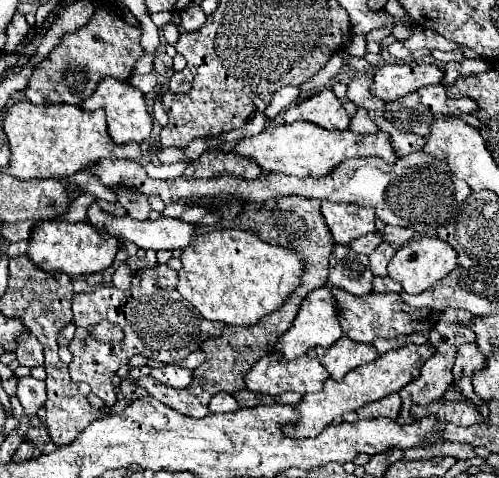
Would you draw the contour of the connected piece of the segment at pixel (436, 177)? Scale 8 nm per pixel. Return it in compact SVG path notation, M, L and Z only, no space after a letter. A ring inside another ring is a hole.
M417 151L411 155L401 157L393 165L385 163L379 157L361 157L361 159L347 159L343 161L333 173L329 173L323 179L313 177L289 177L289 175L275 175L275 173L263 173L261 177L247 181L233 175L221 175L213 179L173 179L173 181L161 181L147 177L145 169L137 161L127 159L105 159L99 161L91 171L101 179L105 187L117 189L121 185L125 187L137 187L145 195L159 195L167 205L175 203L181 197L217 197L221 193L237 195L241 199L253 199L253 201L267 201L271 197L279 195L303 195L307 199L331 199L335 203L355 203L365 207L375 207L377 217L387 225L399 225L399 227L413 227L419 235L437 237L437 229L441 225L447 225L461 209L465 199L471 195L469 185L459 181L451 169L447 169L447 163Z

